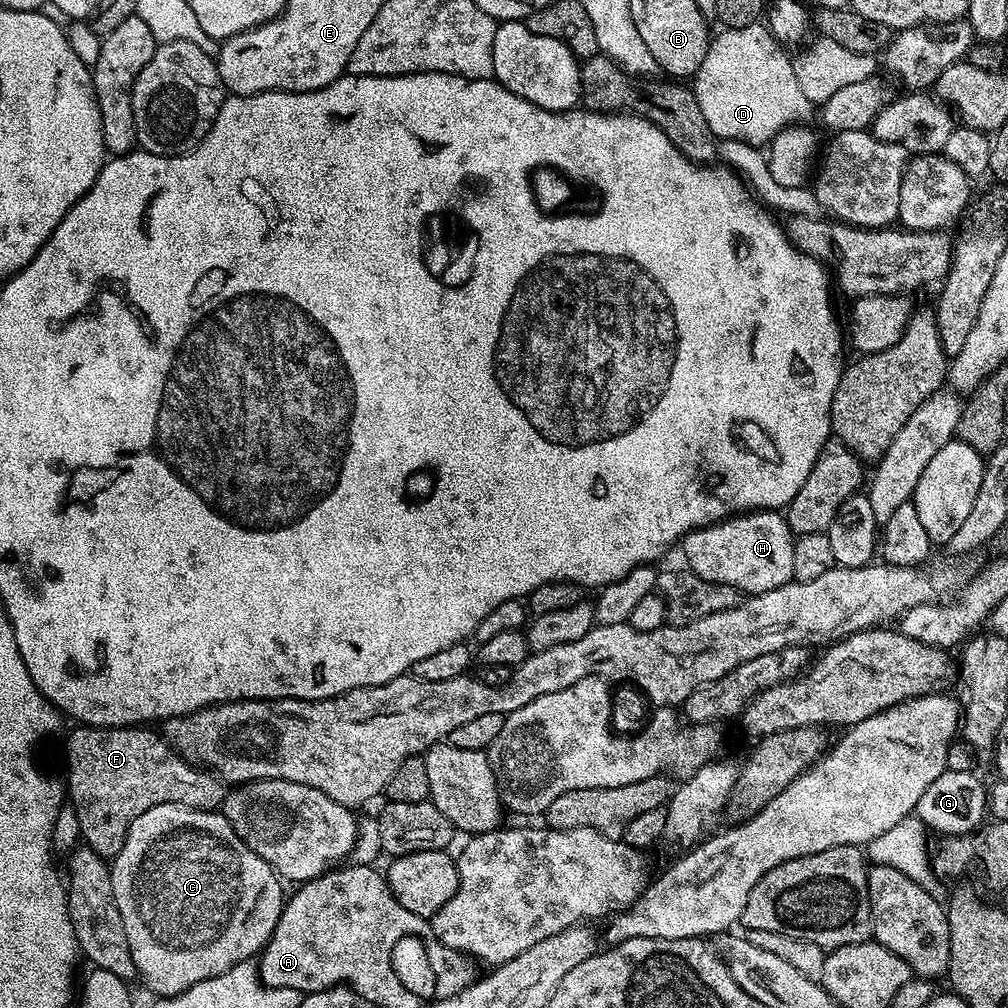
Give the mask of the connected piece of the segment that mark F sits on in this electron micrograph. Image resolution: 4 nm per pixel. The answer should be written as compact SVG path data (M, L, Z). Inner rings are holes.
M76 726L64 744L65 750L68 751L67 799L70 804L72 800L72 808L76 811L76 824L84 835L83 843L105 858L115 858L122 850L130 826L134 818L138 818L138 814L146 814L146 810L159 804L183 804L188 810L219 809L226 795L225 785L203 767L183 758L171 760L168 756L160 756L160 752L169 751L170 745L167 739L159 735L156 737L154 733L148 731L152 730L144 726L131 728Z

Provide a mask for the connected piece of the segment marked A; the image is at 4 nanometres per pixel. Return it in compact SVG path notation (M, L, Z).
M349 863L349 868L336 866L323 872L312 880L305 880L299 885L296 893L289 895L284 902L284 909L268 939L258 956L258 972L271 987L283 988L301 994L326 990L336 985L336 978L342 976L342 956L346 956L348 968L348 952L342 954L342 936L344 924L348 924L348 912L360 910L362 902L392 902L394 894L388 889L388 881L383 875L376 876L376 868L371 864Z

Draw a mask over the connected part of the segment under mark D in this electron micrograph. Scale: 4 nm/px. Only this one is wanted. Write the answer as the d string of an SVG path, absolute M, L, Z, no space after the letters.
M756 21L750 26L724 28L720 32L709 41L707 54L692 77L696 101L713 136L720 140L742 141L760 148L773 140L781 129L805 121L804 118L811 110L813 113L813 101L802 93L793 61L787 60L785 49L773 38L765 23Z

